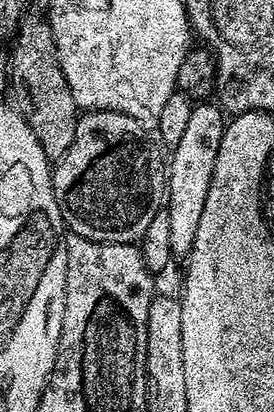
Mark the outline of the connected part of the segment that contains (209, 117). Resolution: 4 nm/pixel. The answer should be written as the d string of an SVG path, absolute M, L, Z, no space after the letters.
M198 102L188 120L183 137L170 152L165 208L169 215L169 245L174 258L186 258L191 254L197 226L201 223L201 211L205 209L209 183L213 183L213 167L217 167L217 150L221 147L221 135L227 123L228 118L218 104Z

